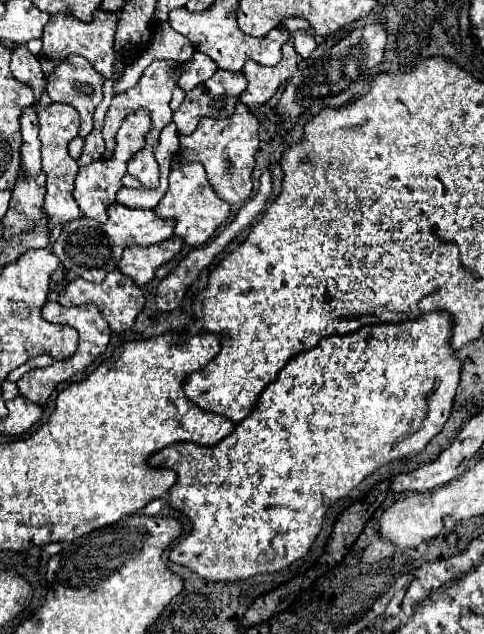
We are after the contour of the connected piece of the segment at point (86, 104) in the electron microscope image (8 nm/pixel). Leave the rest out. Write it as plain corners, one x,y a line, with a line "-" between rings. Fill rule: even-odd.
69,55
61,65
49,75
47,93
53,103
69,103
79,111
81,129
79,137
87,137
93,129
93,111
103,99
105,79
95,71
91,64
79,55
-
77,83
93,85
93,93
87,97
78,89

